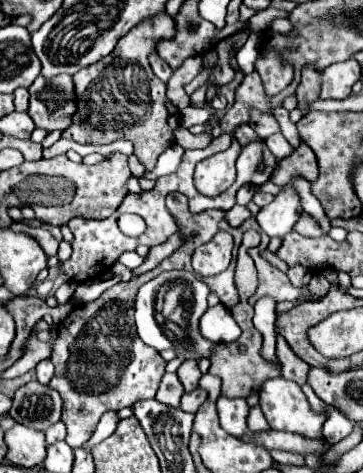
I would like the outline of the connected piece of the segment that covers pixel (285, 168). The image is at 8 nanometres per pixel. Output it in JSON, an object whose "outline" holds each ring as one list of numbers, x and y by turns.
{"outline":[[301,141,301,145,293,151,289,159,279,161,279,167,273,173,271,181,283,187,289,183,289,177,305,177,307,181,315,181,317,173,319,173,319,167,315,163,315,153,305,141]]}

